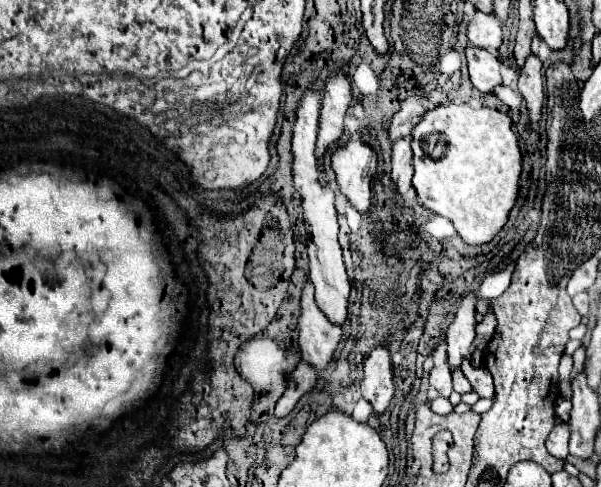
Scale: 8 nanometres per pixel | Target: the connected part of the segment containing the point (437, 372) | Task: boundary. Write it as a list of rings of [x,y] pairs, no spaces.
[[[445,364],[431,368],[431,372],[429,372],[429,382],[431,382],[431,386],[433,386],[441,396],[445,396],[445,398],[449,398],[449,394],[453,392],[453,388],[451,388],[451,372],[449,372],[449,368],[447,368]]]

